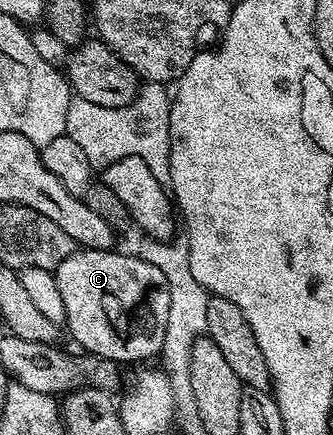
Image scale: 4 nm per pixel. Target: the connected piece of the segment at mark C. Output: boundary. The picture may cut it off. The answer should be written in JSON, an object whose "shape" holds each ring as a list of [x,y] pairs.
{"shape":[[[78,249],[71,256],[67,256],[67,260],[63,260],[63,264],[59,264],[55,271],[57,279],[57,287],[59,288],[59,296],[63,296],[63,308],[65,309],[64,329],[69,329],[69,334],[82,347],[80,348],[86,354],[92,354],[107,362],[116,362],[124,364],[124,362],[141,362],[144,358],[156,359],[163,348],[163,340],[167,332],[167,320],[169,319],[169,309],[171,308],[171,292],[167,280],[163,276],[163,272],[159,272],[159,268],[155,268],[155,264],[145,261],[144,257],[133,254],[117,254],[116,249],[111,250],[87,250]]]}

